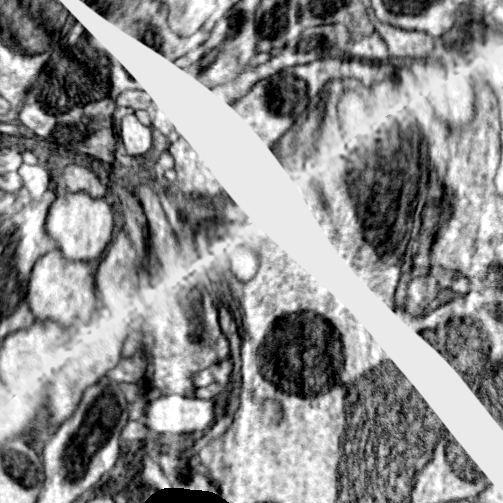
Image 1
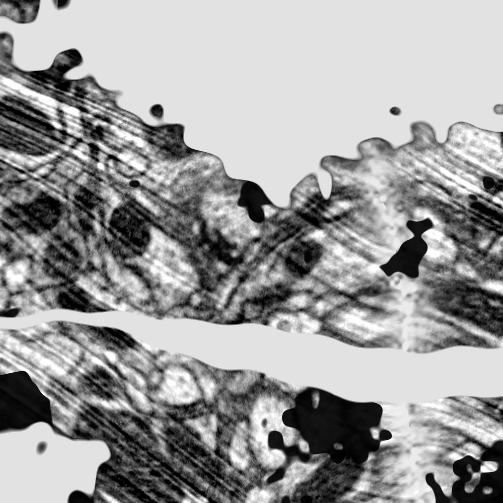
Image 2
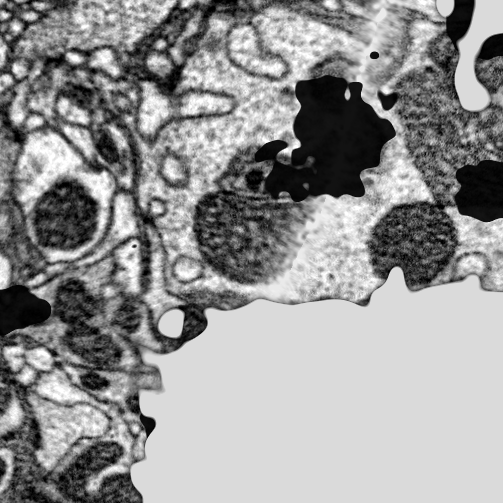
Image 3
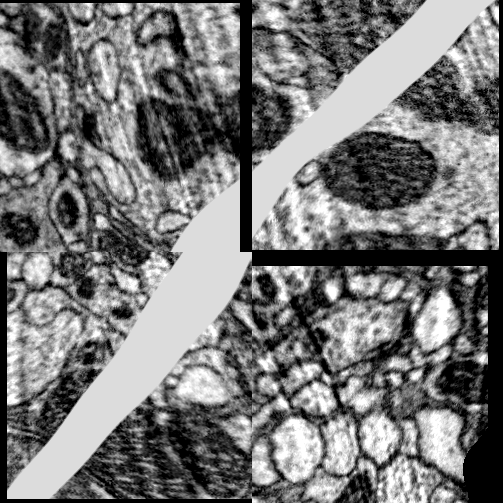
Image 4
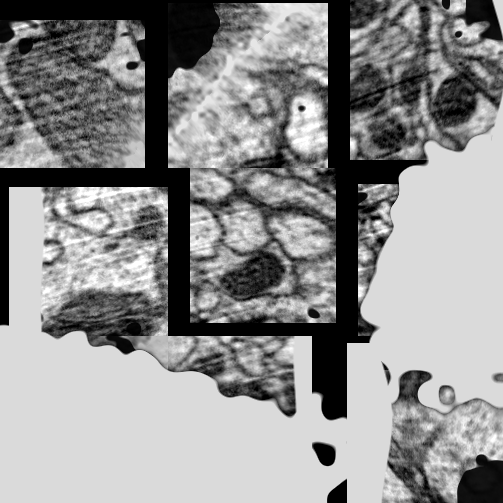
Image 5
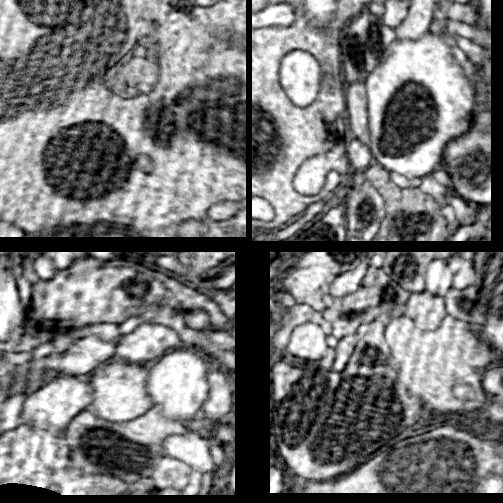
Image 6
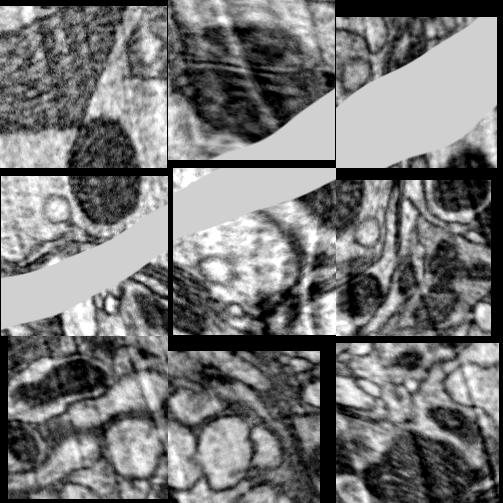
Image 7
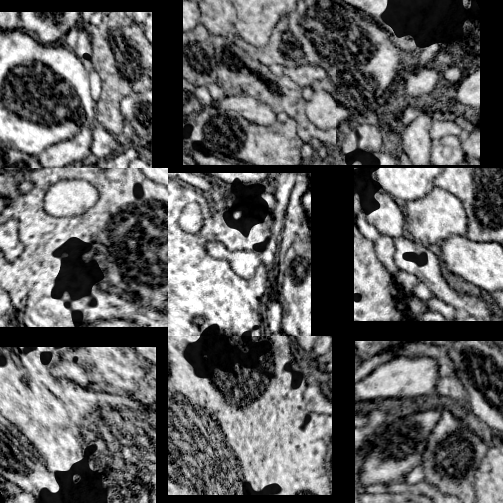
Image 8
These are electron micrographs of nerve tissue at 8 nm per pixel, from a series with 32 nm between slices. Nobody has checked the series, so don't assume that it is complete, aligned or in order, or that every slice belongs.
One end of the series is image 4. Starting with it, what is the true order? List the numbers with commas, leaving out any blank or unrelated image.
4, 6, 8, 2, 5, 1, 7, 3

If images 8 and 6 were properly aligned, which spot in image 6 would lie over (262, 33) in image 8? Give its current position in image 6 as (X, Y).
(394, 340)

